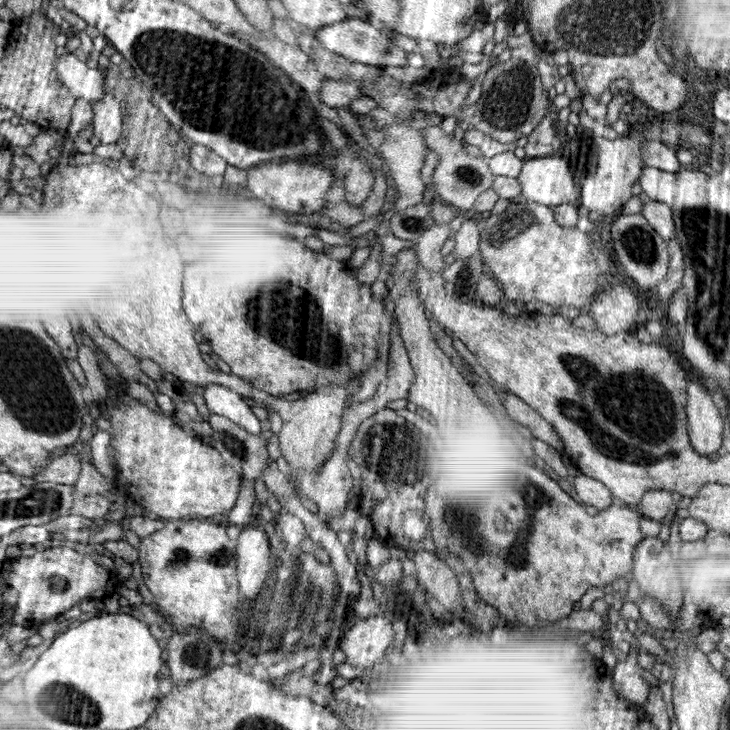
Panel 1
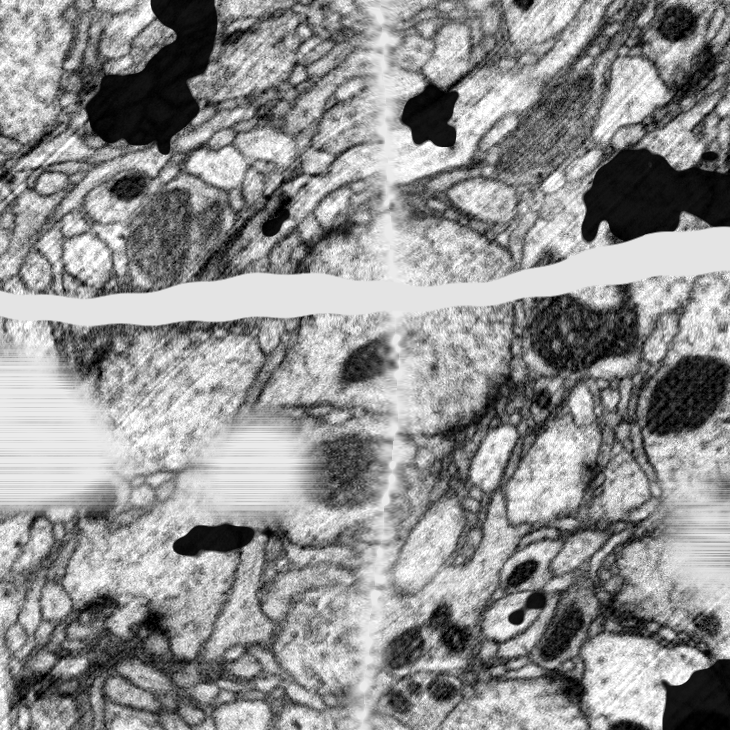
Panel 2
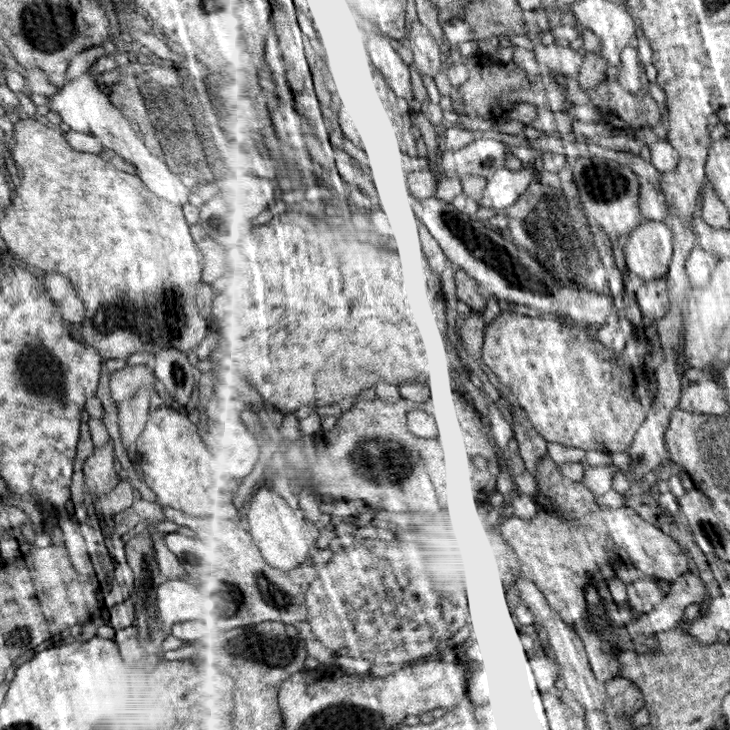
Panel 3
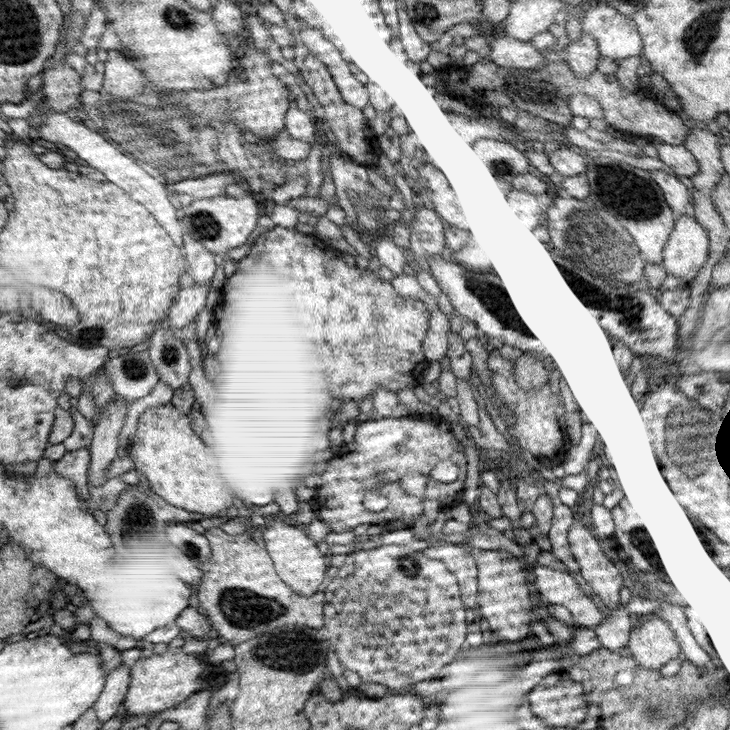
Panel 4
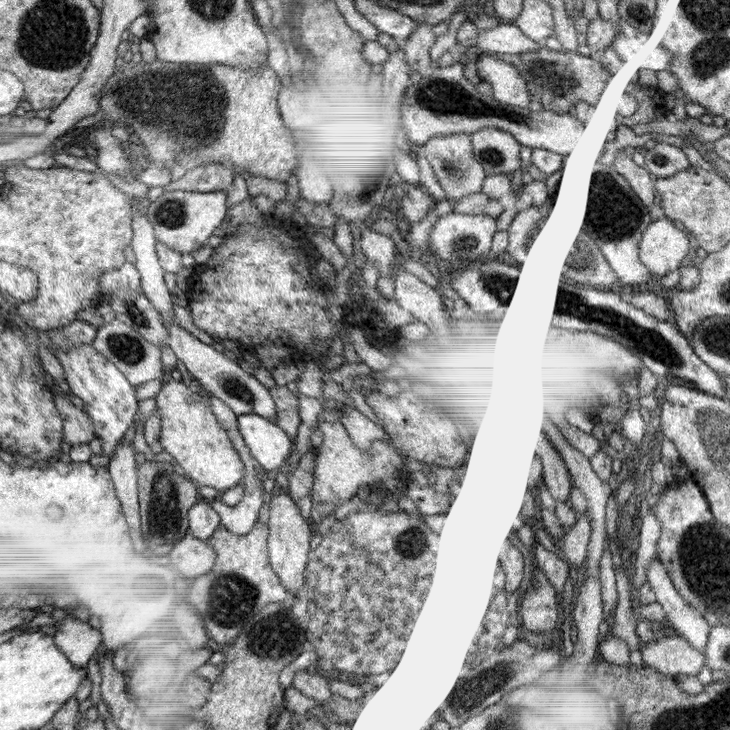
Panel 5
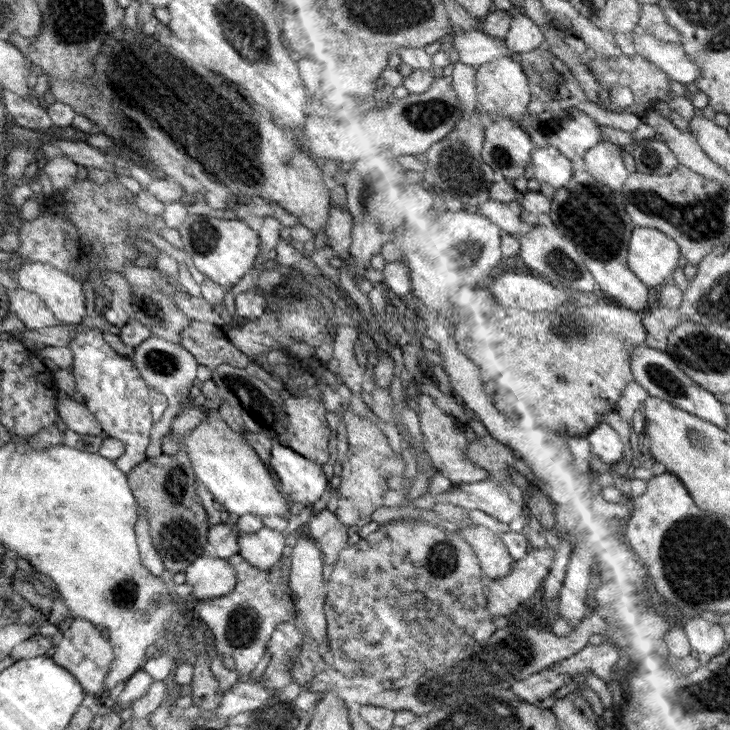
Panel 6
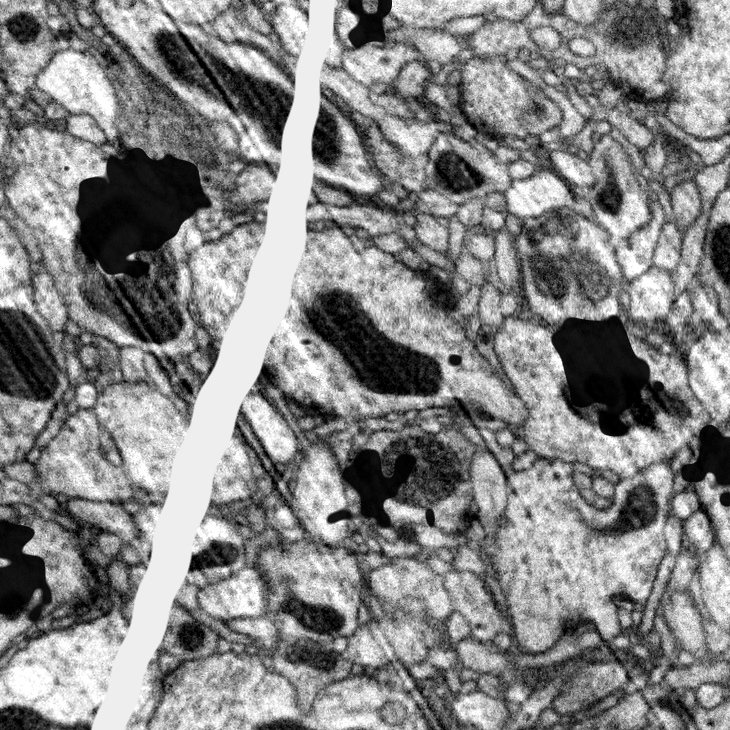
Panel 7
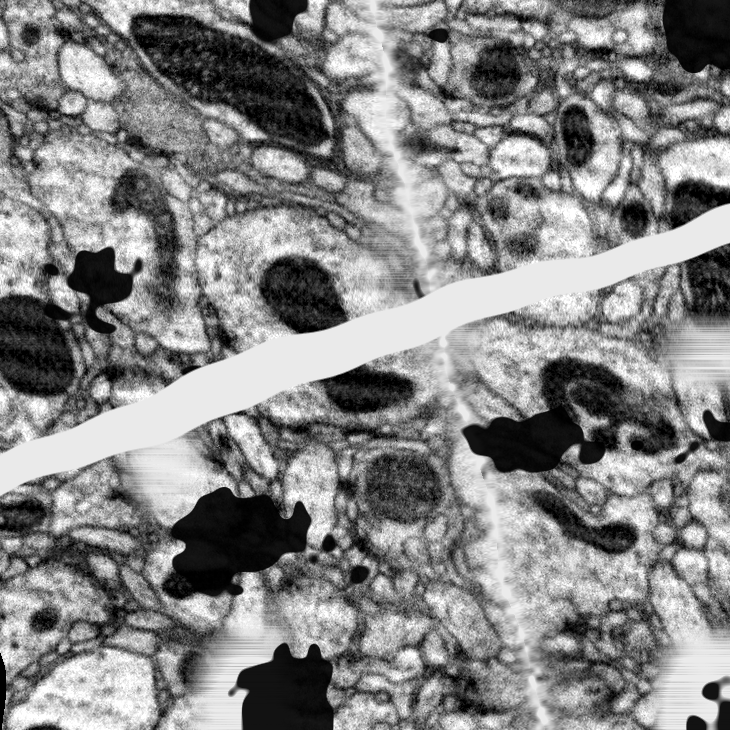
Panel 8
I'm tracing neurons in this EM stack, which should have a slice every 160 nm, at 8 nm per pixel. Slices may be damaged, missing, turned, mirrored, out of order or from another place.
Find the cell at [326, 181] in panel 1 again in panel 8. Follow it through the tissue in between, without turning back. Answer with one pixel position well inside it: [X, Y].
[280, 163]

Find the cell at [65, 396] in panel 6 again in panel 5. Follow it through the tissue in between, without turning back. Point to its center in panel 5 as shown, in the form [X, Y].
[78, 426]

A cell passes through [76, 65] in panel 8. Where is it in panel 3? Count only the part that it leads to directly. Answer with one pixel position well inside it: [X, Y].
[84, 107]

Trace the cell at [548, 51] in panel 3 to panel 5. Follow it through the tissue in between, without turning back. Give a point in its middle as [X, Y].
[507, 39]

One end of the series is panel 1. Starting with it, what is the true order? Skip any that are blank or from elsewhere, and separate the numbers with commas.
1, 8, 7, 2, 3, 4, 5, 6

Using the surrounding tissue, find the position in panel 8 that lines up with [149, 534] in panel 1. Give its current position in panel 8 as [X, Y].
[147, 551]

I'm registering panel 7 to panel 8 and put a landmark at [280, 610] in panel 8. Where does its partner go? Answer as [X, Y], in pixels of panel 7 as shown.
[288, 587]

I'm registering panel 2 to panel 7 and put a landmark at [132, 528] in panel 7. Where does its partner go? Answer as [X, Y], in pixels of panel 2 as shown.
[575, 555]

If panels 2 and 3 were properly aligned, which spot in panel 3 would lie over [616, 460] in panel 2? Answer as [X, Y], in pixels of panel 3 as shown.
[107, 453]

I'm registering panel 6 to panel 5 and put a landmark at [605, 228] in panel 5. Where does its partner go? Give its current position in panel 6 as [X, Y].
[589, 232]

